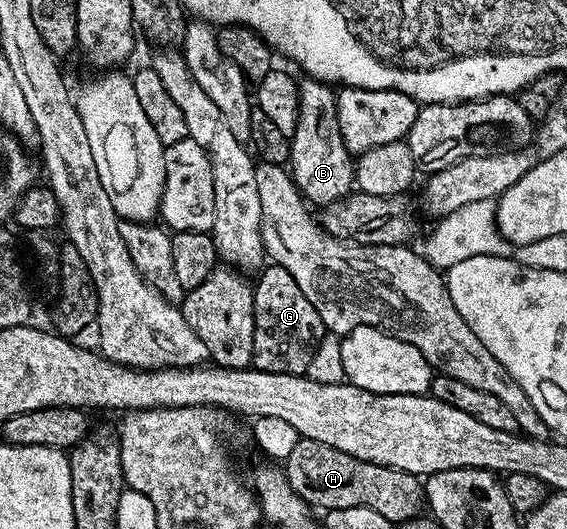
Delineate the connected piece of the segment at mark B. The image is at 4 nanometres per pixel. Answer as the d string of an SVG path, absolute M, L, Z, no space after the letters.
M303 77L298 80L299 116L291 140L289 170L300 195L308 204L322 205L343 198L355 182L353 156L348 151L341 129L337 125L336 92L319 79Z

